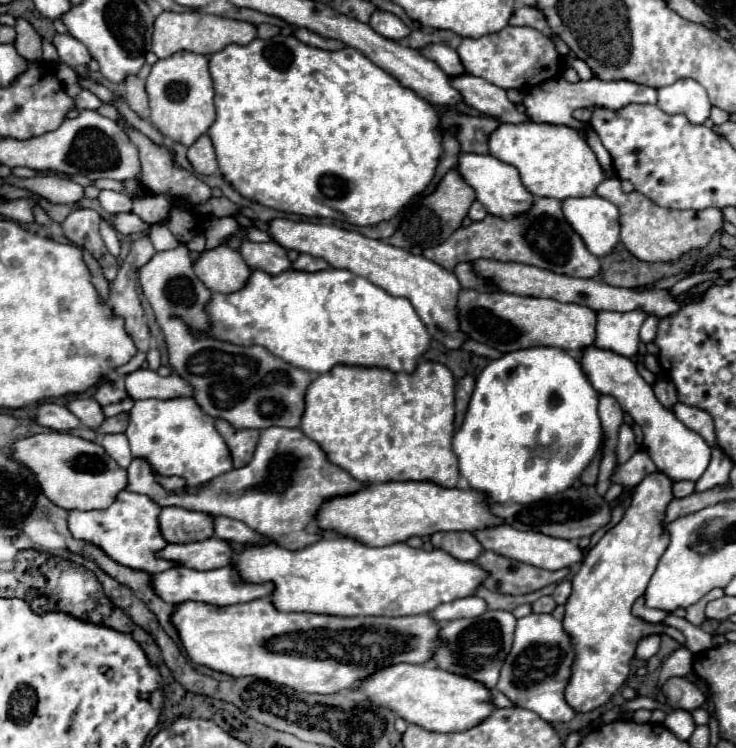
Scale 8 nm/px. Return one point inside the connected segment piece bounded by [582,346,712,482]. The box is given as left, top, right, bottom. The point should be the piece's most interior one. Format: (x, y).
(678, 451)

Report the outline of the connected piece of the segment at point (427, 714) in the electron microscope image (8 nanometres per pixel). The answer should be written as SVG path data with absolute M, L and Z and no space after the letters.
M433 660L424 664L396 664L378 670L372 678L362 682L360 692L368 694L376 706L388 706L406 722L434 732L470 730L496 710L492 704L492 690L488 686L472 678L441 670Z

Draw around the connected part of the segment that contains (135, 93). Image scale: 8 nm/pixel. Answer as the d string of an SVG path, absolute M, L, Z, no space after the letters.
M126 76L124 80L124 100L128 102L128 106L140 116L140 118L148 118L150 108L148 108L148 94L144 90L144 80L140 80L138 76Z

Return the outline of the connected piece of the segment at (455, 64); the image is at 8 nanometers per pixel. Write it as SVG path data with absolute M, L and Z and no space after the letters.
M442 42L428 44L428 46L424 46L420 50L420 54L426 56L428 60L436 62L448 76L464 74L464 66L462 66L462 62L458 58L458 52L454 48L450 48L448 44L442 44Z

